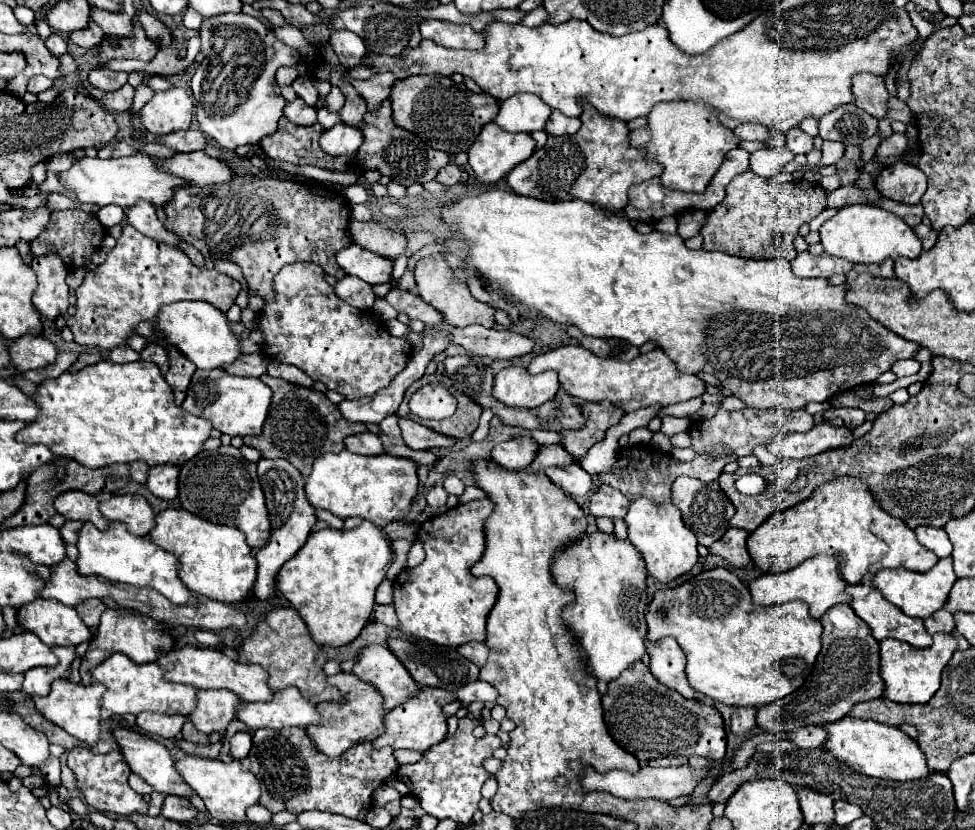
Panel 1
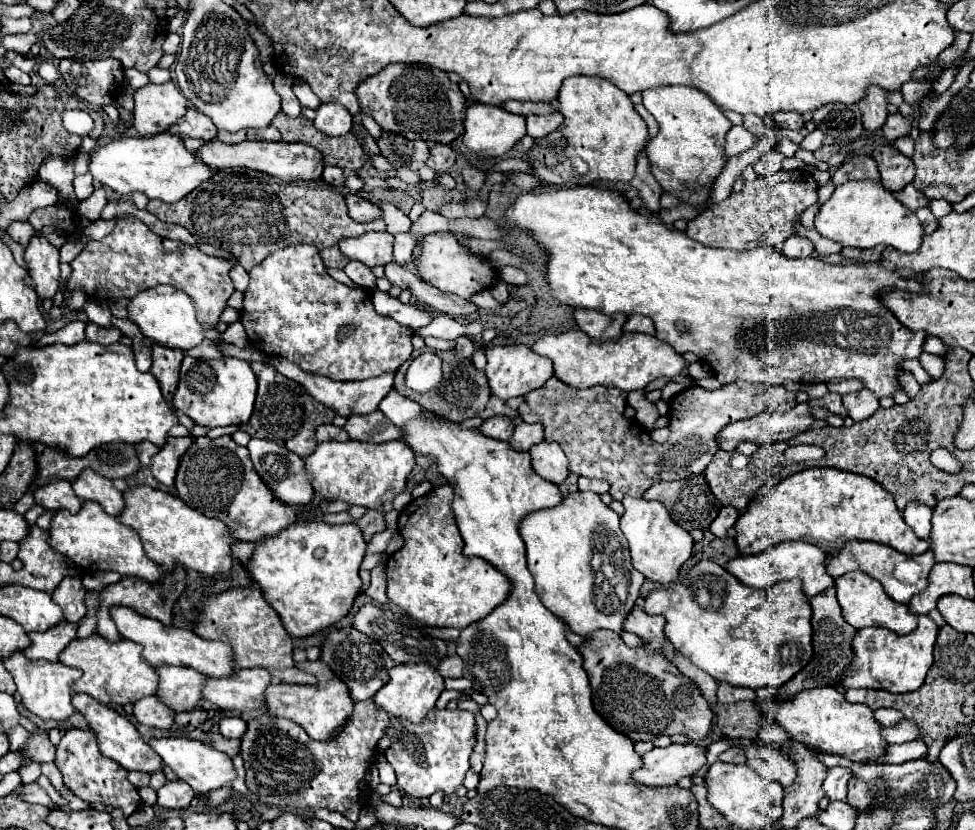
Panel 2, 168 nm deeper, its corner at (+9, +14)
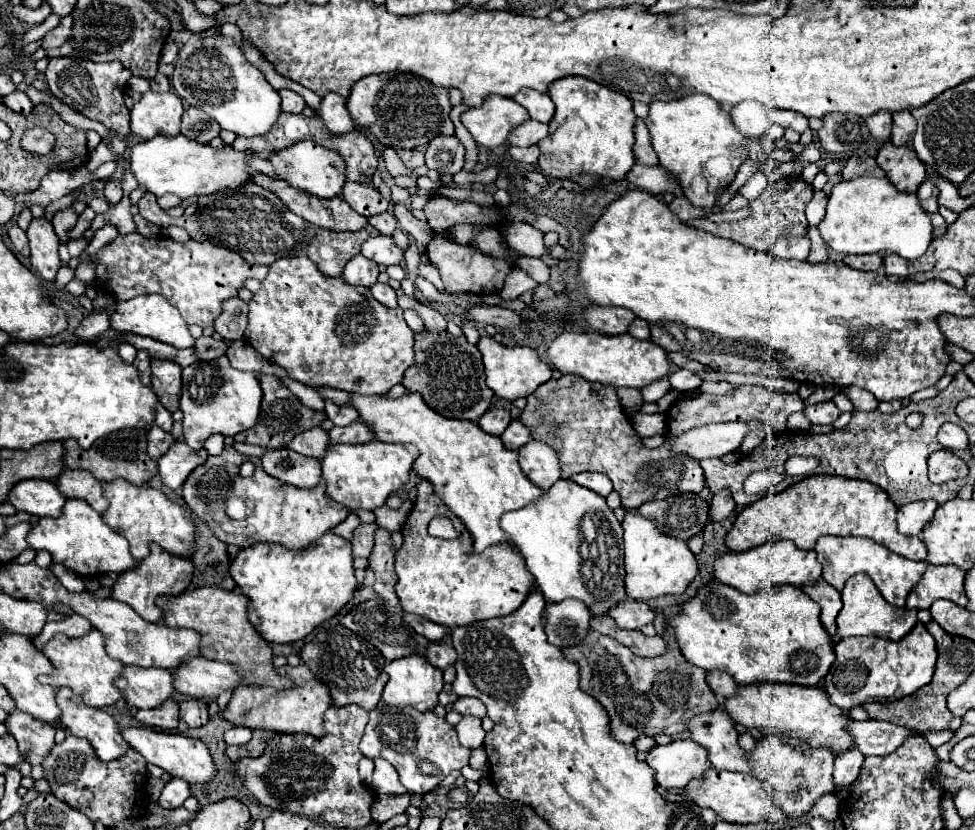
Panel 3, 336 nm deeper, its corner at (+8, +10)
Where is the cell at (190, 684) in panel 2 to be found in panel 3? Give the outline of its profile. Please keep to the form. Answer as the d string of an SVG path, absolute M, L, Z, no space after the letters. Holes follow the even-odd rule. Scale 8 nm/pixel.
M127 666L117 682L125 692L125 700L137 708L157 708L163 702L177 698L173 670Z

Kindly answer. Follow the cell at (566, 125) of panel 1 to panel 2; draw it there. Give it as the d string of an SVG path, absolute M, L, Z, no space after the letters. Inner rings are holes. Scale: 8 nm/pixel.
M554 112L548 116L528 116L526 120L526 128L528 128L528 136L532 138L544 138L550 132L554 132L558 126L562 124L562 114Z

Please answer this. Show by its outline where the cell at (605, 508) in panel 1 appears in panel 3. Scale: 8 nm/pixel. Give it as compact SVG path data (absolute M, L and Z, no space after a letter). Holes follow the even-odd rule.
M581 472L581 474L575 474L571 480L577 482L579 486L585 486L585 488L597 492L599 496L607 496L613 490L611 480L603 474L597 474L597 472Z

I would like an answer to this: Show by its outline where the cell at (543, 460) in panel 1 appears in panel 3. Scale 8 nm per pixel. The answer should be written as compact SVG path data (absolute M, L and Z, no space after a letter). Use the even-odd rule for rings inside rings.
M513 420L513 422L507 426L507 430L503 432L501 440L503 440L503 444L505 444L509 450L519 450L519 448L525 446L527 442L531 442L533 438L531 438L527 426L523 426L519 420Z

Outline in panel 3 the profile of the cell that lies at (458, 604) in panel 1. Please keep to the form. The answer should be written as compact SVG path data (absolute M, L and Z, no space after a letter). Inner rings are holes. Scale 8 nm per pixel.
M421 480L417 484L417 492L419 494L413 510L401 528L405 542L395 554L395 572L399 578L395 592L399 596L401 608L445 628L507 616L517 610L523 604L523 598L527 598L527 590L531 590L533 578L527 572L523 556L515 550L515 546L499 544L487 548L483 554L475 554L471 536L463 522L451 514L451 510L435 496L431 482ZM435 516L445 516L453 522L457 530L455 540L429 536L427 524Z

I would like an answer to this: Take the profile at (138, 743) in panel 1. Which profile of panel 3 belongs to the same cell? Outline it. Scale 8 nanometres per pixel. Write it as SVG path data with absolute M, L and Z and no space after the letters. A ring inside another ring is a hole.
M69 688L57 690L57 704L61 706L59 720L71 734L87 738L103 762L121 758L131 748L123 740L121 730L111 714L85 706L83 698L79 698L79 694L71 692Z

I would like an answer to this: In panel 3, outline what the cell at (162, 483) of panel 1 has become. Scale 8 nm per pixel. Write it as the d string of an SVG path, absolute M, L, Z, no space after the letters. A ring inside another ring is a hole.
M173 442L173 446L163 454L157 464L159 464L159 476L163 484L171 490L177 490L187 474L199 466L201 462L207 460L207 450L191 450L185 442Z

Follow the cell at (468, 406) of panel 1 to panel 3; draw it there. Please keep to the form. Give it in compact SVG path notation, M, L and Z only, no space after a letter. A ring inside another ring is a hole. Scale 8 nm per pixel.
M421 332L415 336L415 364L405 370L405 378L401 382L409 392L419 392L425 400L425 404L439 412L445 418L459 418L459 420L471 420L479 422L479 418L491 408L493 404L493 392L485 384L485 372L483 372L483 362L477 346L469 344L467 338L453 338L451 334L429 334Z

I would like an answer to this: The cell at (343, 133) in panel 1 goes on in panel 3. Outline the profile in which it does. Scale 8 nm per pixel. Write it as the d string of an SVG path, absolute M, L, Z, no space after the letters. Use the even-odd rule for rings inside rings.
M327 94L321 100L317 114L323 118L327 130L331 130L333 134L349 134L355 128L345 100L339 98L339 94Z

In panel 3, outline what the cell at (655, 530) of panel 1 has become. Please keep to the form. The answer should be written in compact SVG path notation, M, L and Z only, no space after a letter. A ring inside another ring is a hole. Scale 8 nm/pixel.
M629 510L623 520L625 530L625 588L633 600L649 600L665 594L683 594L697 574L697 562L685 540L663 534L655 524Z

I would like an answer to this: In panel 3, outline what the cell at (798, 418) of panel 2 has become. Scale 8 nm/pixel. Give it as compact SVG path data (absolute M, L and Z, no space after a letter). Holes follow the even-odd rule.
M745 422L709 424L709 426L701 426L685 432L673 442L673 448L695 460L721 458L725 454L737 452L743 438L749 432L751 432L751 424L745 424Z

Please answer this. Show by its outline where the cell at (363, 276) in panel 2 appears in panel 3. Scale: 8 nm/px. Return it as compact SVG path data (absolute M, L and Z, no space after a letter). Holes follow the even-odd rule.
M357 254L355 258L351 258L345 266L345 272L343 272L343 278L347 284L351 286L373 286L377 282L377 276L379 276L379 270L377 270L377 264L363 258L361 254Z

